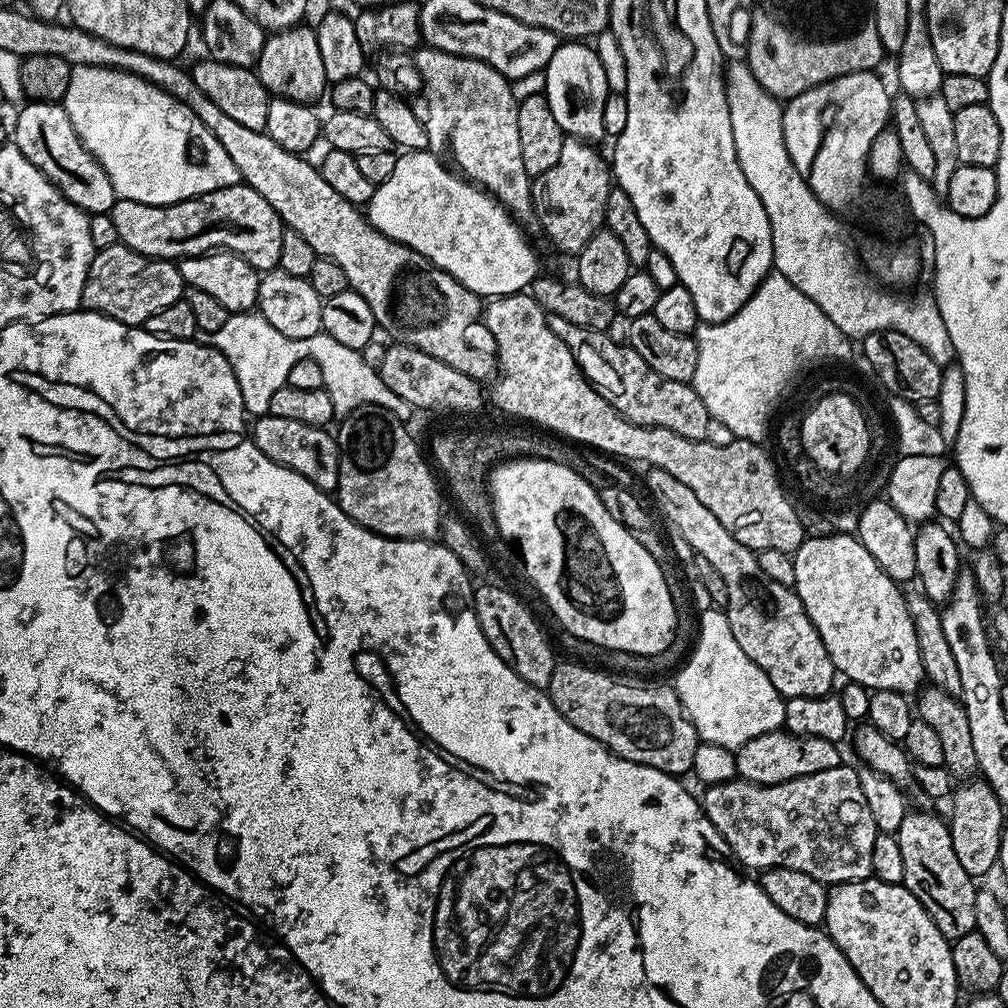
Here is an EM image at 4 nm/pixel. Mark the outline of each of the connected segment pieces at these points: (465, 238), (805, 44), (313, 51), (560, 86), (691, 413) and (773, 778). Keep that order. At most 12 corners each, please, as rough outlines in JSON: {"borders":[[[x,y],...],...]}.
{"borders":[[[397,155],[368,221],[476,296],[525,291],[536,252],[483,188]],[[775,15],[748,24],[754,78],[781,102],[886,59],[875,26],[801,38]],[[315,27],[273,31],[254,65],[273,97],[329,87]],[[595,51],[550,58],[550,110],[572,138],[605,139]],[[548,316],[619,416],[706,440],[691,383],[662,378],[608,332]],[[787,730],[735,749],[751,784],[790,782],[841,767],[826,738]]]}

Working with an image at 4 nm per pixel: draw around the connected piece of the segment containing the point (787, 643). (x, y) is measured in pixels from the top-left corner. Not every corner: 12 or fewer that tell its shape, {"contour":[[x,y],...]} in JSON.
{"contour":[[649,467],[679,536],[726,582],[734,642],[782,697],[838,673],[795,587],[774,582],[686,482]]}

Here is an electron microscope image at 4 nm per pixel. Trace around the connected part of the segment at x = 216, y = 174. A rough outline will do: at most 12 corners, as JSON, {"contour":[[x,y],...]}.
{"contour":[[73,68],[62,103],[121,200],[241,183],[194,110],[134,74]]}

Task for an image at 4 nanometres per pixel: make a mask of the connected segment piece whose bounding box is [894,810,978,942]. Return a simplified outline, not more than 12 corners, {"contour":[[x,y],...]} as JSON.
{"contour":[[910,810],[903,886],[949,942],[976,931],[978,884],[949,821]]}

